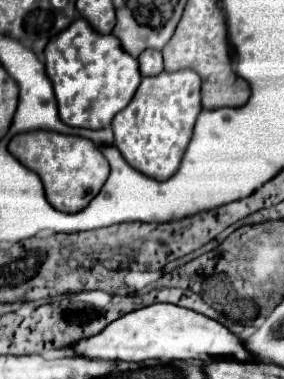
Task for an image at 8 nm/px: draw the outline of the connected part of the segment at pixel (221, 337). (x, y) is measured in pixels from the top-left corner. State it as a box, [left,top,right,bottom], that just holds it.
[70,303,250,363]

